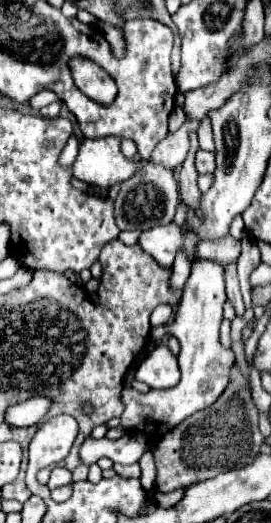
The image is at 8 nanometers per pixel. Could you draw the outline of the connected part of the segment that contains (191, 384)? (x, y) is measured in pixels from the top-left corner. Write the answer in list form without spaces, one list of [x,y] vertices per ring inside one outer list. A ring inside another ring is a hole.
[[[207,259],[195,261],[191,267],[191,275],[185,283],[181,303],[175,311],[173,323],[153,327],[150,331],[150,337],[155,341],[162,337],[164,330],[173,333],[179,339],[181,381],[171,389],[149,389],[147,393],[139,393],[135,389],[123,389],[125,411],[121,415],[121,425],[125,431],[139,431],[149,435],[151,439],[163,437],[193,413],[211,407],[223,395],[229,383],[231,367],[235,363],[233,351],[225,349],[219,343],[219,325],[223,321],[225,299],[227,297],[225,297],[223,267]]]

